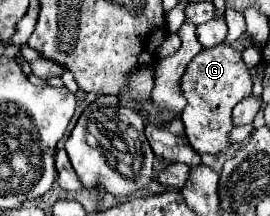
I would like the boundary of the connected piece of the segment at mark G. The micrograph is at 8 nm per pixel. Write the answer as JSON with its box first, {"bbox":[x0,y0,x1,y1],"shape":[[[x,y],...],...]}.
{"bbox":[181,45,251,157],"shape":[[[227,45],[199,51],[181,78],[181,92],[187,99],[187,107],[183,109],[181,119],[187,127],[187,139],[191,147],[199,153],[211,153],[215,157],[223,155],[231,145],[231,111],[241,99],[251,95],[251,75],[249,67],[241,59],[241,53]]]}

